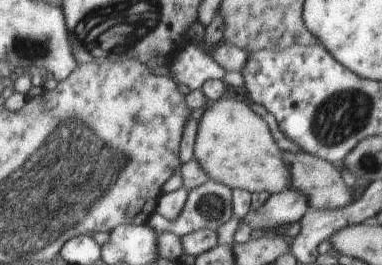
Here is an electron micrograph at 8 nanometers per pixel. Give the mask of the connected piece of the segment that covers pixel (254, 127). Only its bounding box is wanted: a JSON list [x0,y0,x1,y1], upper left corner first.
[193,97,291,193]

